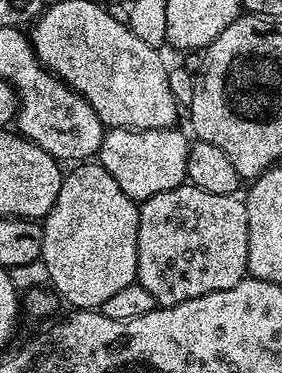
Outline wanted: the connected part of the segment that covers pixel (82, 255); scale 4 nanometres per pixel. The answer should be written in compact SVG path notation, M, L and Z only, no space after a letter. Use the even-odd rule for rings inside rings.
M78 163L73 166L74 169L65 174L62 178L62 186L60 187L60 195L56 195L56 203L52 207L52 211L41 222L42 227L42 255L40 260L44 263L44 267L48 267L48 275L50 276L50 285L53 292L57 294L63 302L66 301L75 310L93 309L101 310L104 299L108 299L111 295L116 295L116 291L122 290L124 287L135 284L138 275L138 205L128 195L124 195L124 191L120 191L120 183L116 183L116 179L112 179L112 175L108 175L108 171L104 171L104 167L97 163Z

